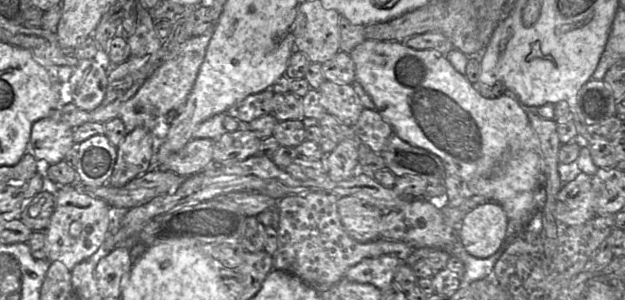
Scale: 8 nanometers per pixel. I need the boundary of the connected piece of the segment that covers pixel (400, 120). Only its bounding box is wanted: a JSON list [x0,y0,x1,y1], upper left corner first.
[350,40,544,225]

